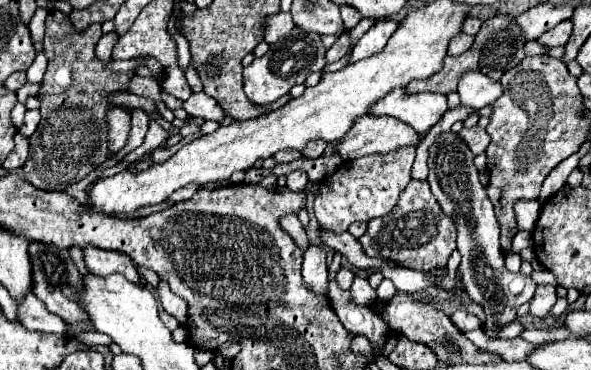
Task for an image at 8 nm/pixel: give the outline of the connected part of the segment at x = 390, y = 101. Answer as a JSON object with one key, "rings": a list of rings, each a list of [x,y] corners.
{"rings":[[[395,87],[385,99],[369,107],[369,115],[389,115],[411,125],[415,131],[427,131],[447,109],[447,97],[441,93],[407,93],[405,87]]]}

